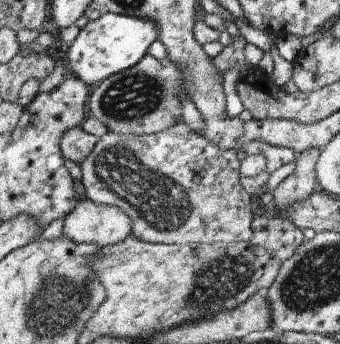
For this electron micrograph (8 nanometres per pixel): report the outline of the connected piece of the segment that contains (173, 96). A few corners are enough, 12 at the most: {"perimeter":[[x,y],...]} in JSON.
{"perimeter":[[146,54],[93,87],[109,132],[150,135],[182,121],[181,67]]}

